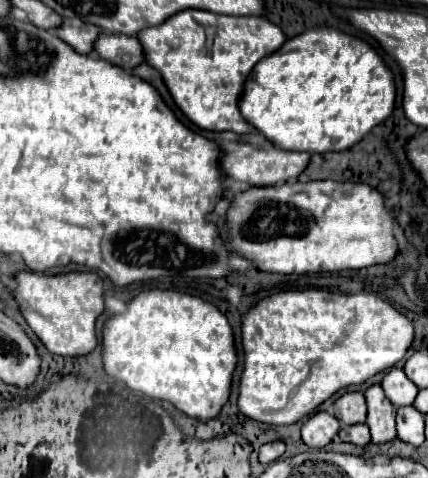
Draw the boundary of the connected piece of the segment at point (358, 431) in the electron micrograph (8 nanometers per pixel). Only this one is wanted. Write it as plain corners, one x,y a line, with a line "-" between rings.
343,425
339,429
339,437
341,441
349,441
349,443
355,443
355,445
367,445
371,441
371,435
369,435
369,429
367,425

